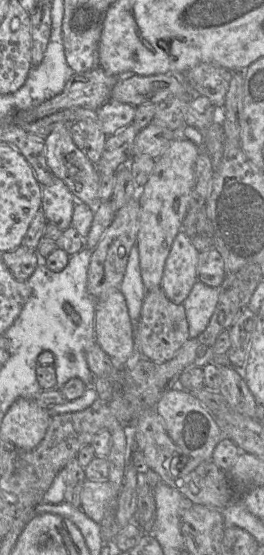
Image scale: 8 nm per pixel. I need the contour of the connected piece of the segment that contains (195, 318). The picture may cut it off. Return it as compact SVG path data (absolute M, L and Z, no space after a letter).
M197 280L182 303L186 311L190 338L199 336L208 326L219 299L219 290Z

